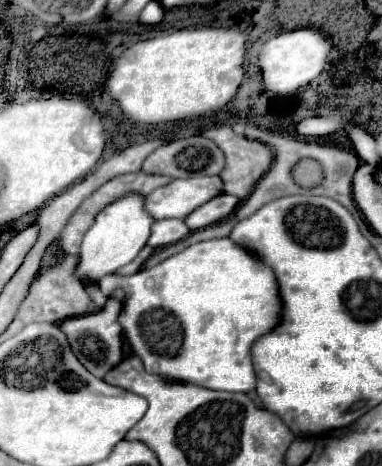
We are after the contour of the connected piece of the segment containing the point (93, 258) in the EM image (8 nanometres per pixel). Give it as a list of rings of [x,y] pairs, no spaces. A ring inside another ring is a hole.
[[[126,195],[114,203],[110,203],[104,211],[98,213],[96,223],[92,229],[84,235],[82,239],[82,249],[80,249],[80,261],[76,265],[76,277],[82,283],[98,283],[104,275],[114,273],[116,269],[128,265],[140,249],[146,245],[150,227],[154,219],[144,213],[144,197],[140,195]]]

